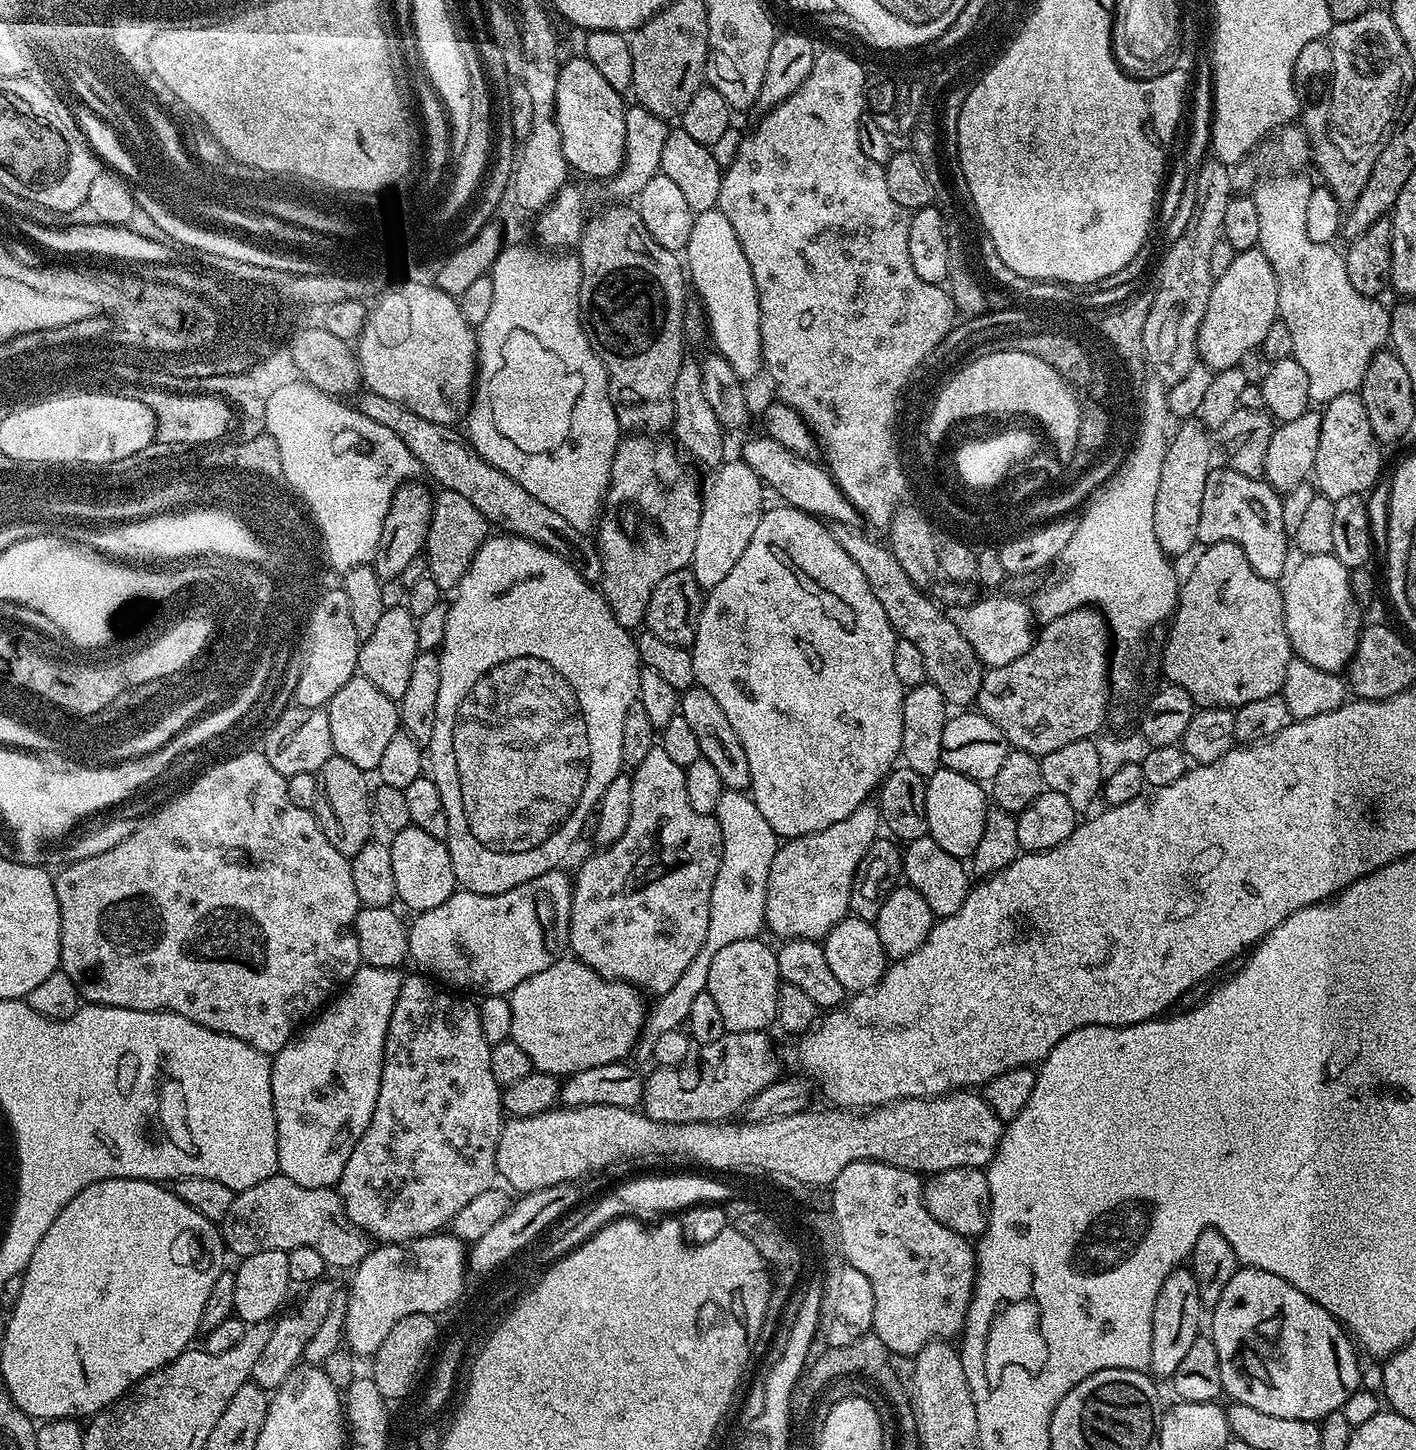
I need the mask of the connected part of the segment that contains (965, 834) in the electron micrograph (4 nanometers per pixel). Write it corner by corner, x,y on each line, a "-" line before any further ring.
943,766
933,776
927,777
924,789
928,835
942,846
942,850
946,850
946,854
971,858
978,842
982,842
982,826
986,826
990,800
985,789
983,792
980,788
983,787
977,781
966,778
966,774
958,774

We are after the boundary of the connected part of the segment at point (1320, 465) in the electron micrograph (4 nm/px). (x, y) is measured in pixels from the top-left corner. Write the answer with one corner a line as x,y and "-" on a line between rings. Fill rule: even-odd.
1359,392
1338,394
1320,412
1318,454
1314,458
1312,476
1314,487
1321,496
1333,502
1350,496
1364,496
1376,484
1380,476
1380,451
1374,430
1370,430
1370,418

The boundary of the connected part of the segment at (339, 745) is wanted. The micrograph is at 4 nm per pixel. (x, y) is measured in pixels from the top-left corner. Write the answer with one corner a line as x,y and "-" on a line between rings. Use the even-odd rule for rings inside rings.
359,674
352,676
334,698
327,704
328,717
330,718
330,742
333,753
346,762
354,762
366,774
376,770
385,753
386,746
401,731
400,710
397,701
391,700
374,682

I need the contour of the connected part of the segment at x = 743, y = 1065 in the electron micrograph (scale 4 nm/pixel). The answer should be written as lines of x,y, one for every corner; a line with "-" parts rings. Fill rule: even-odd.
725,1031
718,1042
699,1049
700,1064
695,1058
689,1058
678,1066
657,1067
656,1072
647,1073
642,1101
644,1115
663,1124
731,1121
735,1117
732,1115
743,1113
746,1102
760,1090
781,1079
780,1060
768,1035
767,1031

